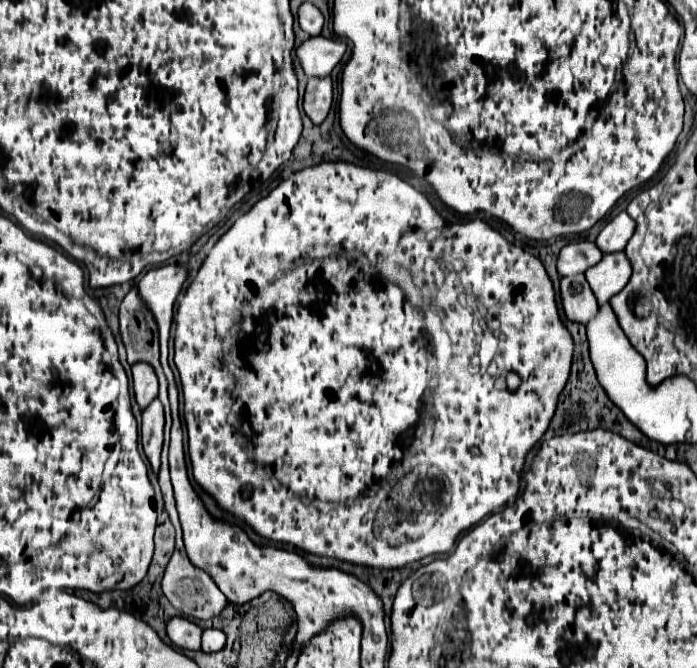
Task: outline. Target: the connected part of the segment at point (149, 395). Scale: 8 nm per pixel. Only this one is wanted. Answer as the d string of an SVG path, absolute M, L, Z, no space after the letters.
M138 361L132 365L132 379L134 379L134 395L138 405L144 409L156 395L158 395L158 377L150 363Z

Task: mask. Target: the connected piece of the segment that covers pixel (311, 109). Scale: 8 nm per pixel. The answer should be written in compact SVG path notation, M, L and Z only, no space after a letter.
M314 77L306 85L304 93L304 113L310 117L314 125L320 125L330 107L332 107L332 79L330 77Z

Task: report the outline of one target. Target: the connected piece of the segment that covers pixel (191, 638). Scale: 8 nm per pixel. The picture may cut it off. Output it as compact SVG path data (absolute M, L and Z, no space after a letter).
M172 617L166 623L166 633L168 639L180 649L194 649L194 651L200 649L202 629L184 617Z

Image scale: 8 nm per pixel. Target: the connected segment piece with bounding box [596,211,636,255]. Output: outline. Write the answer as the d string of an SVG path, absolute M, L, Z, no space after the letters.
M622 211L618 217L614 217L598 235L596 247L606 255L606 253L618 253L626 247L628 239L634 233L634 221L626 211Z

